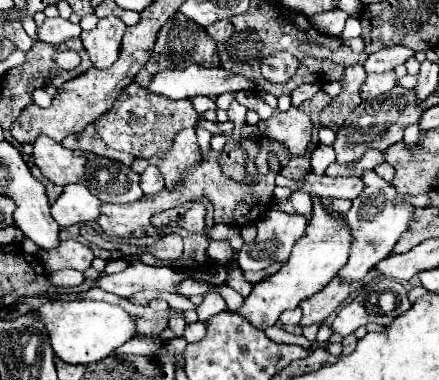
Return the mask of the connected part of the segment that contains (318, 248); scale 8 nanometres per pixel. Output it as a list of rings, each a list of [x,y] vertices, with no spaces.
[[[311,193],[310,197],[313,203],[312,223],[308,225],[308,229],[304,231],[300,241],[296,241],[296,247],[292,249],[290,259],[282,265],[282,269],[278,273],[256,283],[252,293],[244,299],[242,307],[236,311],[244,319],[248,319],[248,323],[252,323],[252,327],[256,327],[260,331],[274,325],[286,309],[294,309],[300,305],[300,301],[322,291],[348,261],[348,253],[350,253],[348,227],[344,223],[340,223],[338,219],[332,219],[330,215],[326,215],[319,195]]]

